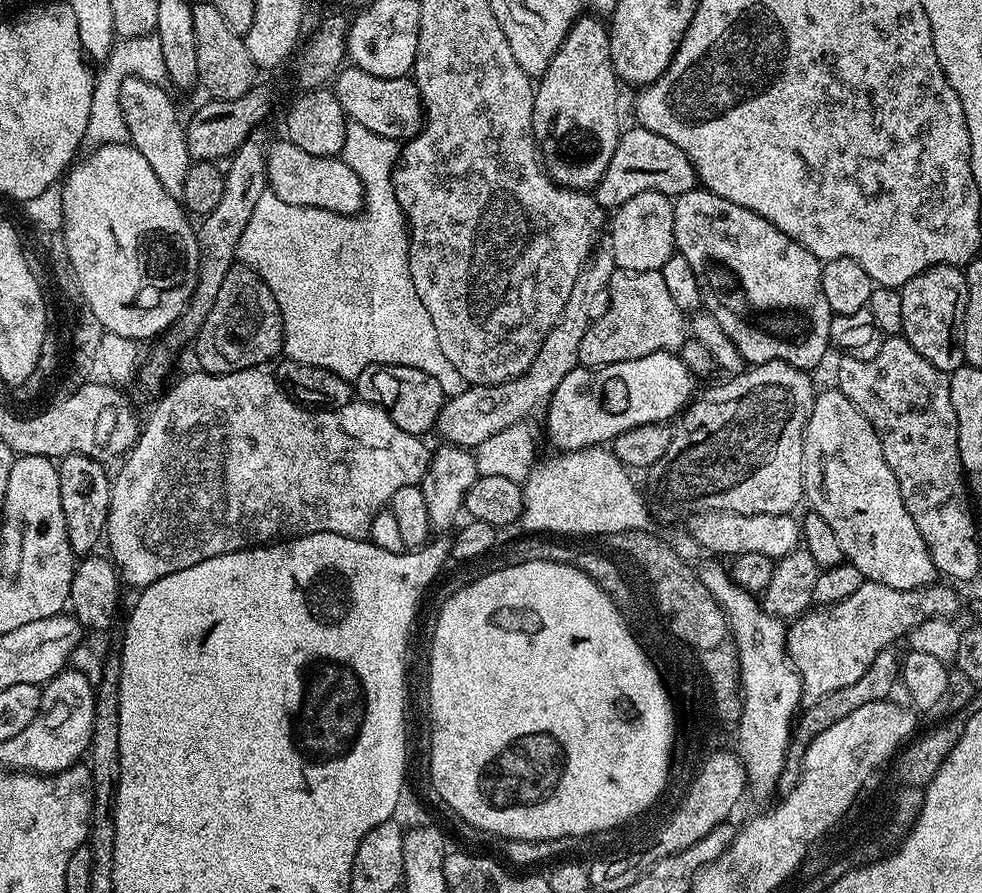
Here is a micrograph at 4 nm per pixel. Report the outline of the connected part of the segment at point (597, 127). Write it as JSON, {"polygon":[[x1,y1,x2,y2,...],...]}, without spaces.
{"polygon":[[585,14,572,23,562,46,558,46,554,58,550,58,550,66,546,66,534,88,532,125,536,143,540,146,540,162,548,177,561,188,595,189,606,174,622,133,620,112,616,109,616,103,620,100,620,92,616,89,618,77,610,58,608,29,605,21,600,20,603,19,599,15]]}

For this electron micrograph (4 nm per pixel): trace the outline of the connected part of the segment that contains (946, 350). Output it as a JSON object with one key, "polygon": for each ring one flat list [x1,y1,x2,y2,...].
{"polygon":[[935,264,926,270,922,270,910,282,906,282,899,290,902,298,902,333,905,340,930,362,938,371,951,374,957,368,965,367,964,347,962,338,964,337,964,315,966,314,966,278,964,268,955,264]]}

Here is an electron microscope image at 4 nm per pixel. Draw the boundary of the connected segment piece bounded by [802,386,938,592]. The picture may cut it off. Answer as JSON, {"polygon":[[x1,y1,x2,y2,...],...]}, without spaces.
{"polygon":[[835,386,829,388,829,392,821,391,817,395,804,431,802,466,804,467,804,495,806,504,808,504,807,507,811,511,817,512,822,518,826,518,826,523,830,525,830,530,834,530,834,535,838,537,838,546,842,546,845,561,858,566,858,570,862,570,865,581,881,584,882,586,890,586,894,590,902,590,903,592,914,590,915,588,924,588,937,579,938,573,934,562,930,558,930,550,926,546,926,542,922,542,922,534,918,534,918,526,914,526,914,518,910,518,910,510,906,510,906,506,902,502,902,490,898,490,898,482,894,478,894,470,890,470,890,466,882,454,882,442,878,438,874,426,870,426,870,422,862,414,862,410,858,410,858,406,854,406,854,402,850,402,850,398,846,394,842,394,839,388]]}

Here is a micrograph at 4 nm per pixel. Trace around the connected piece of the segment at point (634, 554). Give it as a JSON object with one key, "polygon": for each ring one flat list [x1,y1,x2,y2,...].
{"polygon":[[632,529,630,531,622,531,607,535,610,546,613,551,630,557,633,563,640,564,645,567,647,578,651,591,655,592,658,597,659,610,661,615,673,614,674,616,674,630,678,634,682,634,684,638,690,638,692,642,696,642,698,646,716,646,722,636,724,636,724,625,728,623,725,618,724,611,717,603,716,599,706,590,705,584,700,580,699,573,685,560,680,558,678,551,661,536,656,536,657,533,642,529]]}

